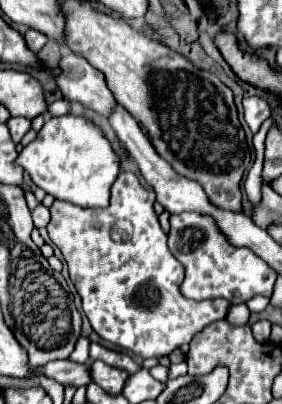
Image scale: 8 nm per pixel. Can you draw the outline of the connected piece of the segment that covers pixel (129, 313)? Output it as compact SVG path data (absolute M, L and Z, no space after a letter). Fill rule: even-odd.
M120 172L112 186L112 198L108 208L80 208L64 200L56 200L50 208L52 220L48 224L50 240L62 250L62 256L68 264L70 278L82 296L82 308L88 316L92 328L96 334L100 334L104 340L118 344L126 350L132 350L134 354L142 358L162 358L170 356L176 348L182 344L190 344L196 332L204 330L208 324L226 318L230 310L228 300L188 300L180 292L180 284L184 280L184 266L170 254L166 246L166 234L160 228L158 214L154 212L154 192L146 190L140 180L132 172ZM118 220L130 220L134 226L134 234L128 242L114 242L110 238L112 226Z

